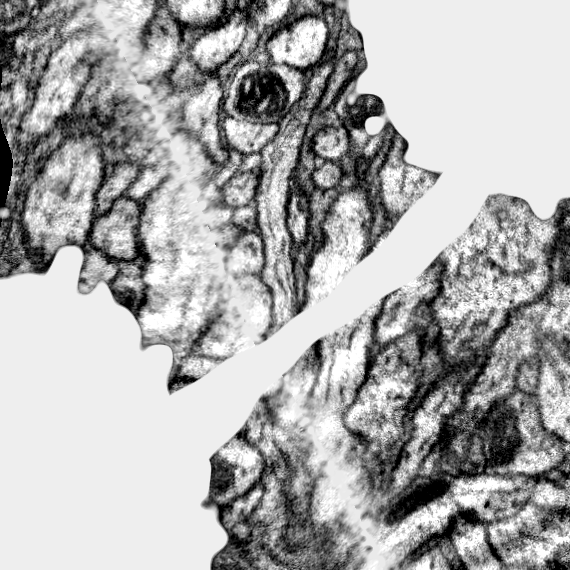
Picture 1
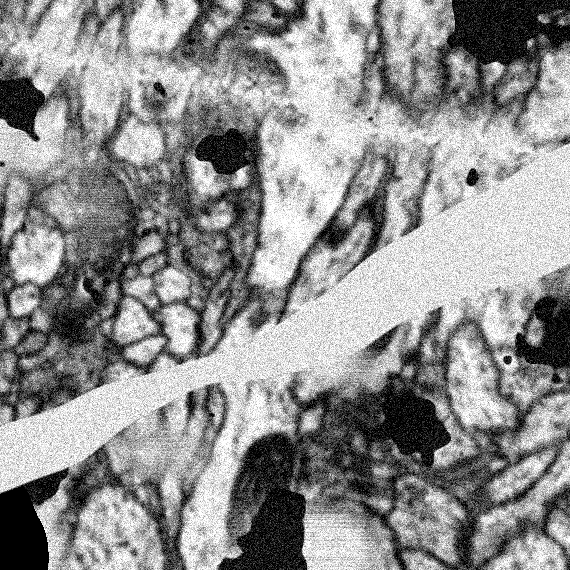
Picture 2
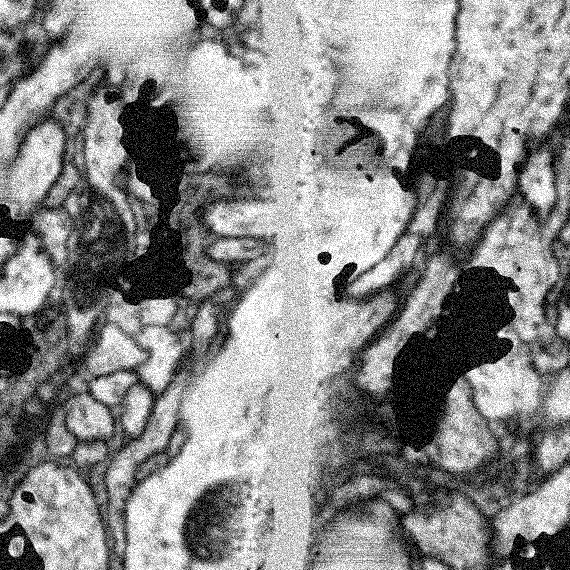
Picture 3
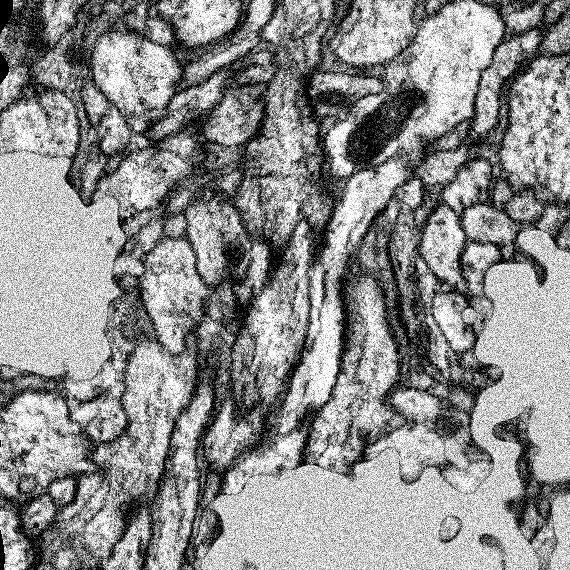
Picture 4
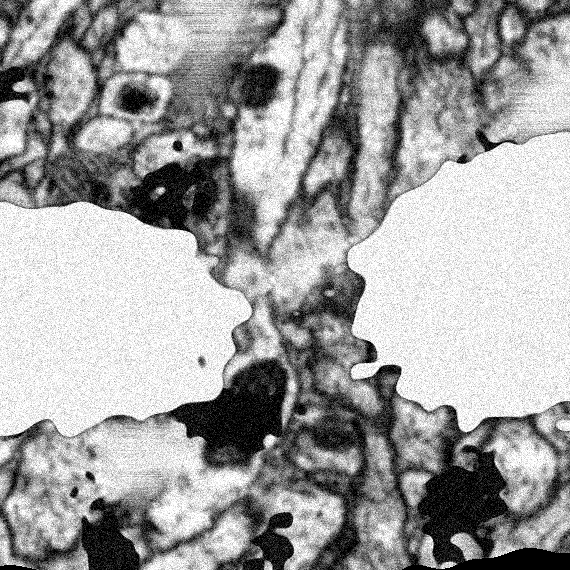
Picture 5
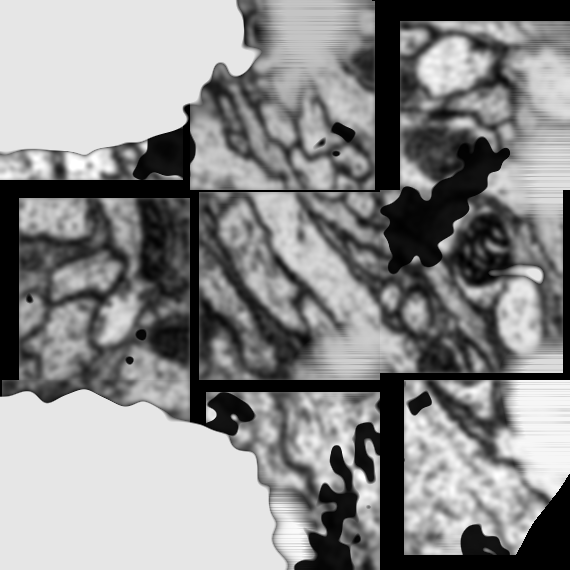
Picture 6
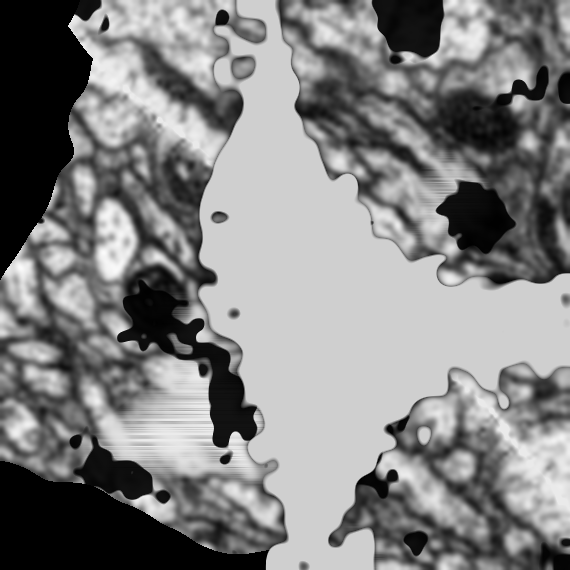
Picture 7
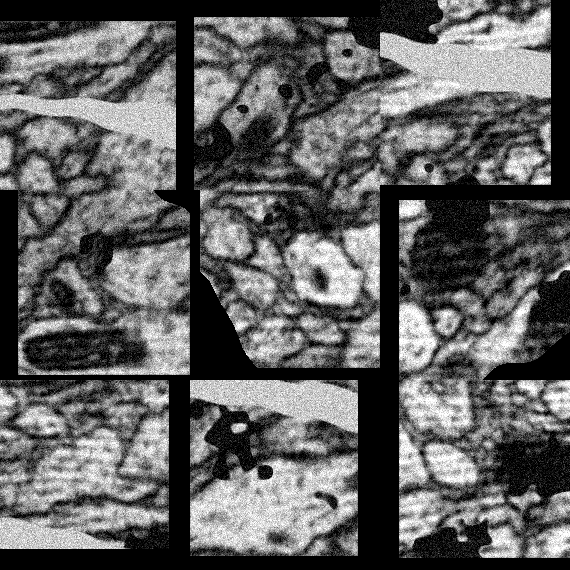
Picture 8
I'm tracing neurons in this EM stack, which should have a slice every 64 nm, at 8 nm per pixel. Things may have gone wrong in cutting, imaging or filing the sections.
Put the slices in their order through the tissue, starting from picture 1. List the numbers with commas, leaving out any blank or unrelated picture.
1, 6, 7, 3, 2, 5, 8, 4

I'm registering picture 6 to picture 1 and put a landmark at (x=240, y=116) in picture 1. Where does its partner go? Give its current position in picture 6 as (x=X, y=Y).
(x=468, y=223)

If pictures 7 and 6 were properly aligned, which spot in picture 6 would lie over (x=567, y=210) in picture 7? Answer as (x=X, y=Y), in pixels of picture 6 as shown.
(x=129, y=265)

